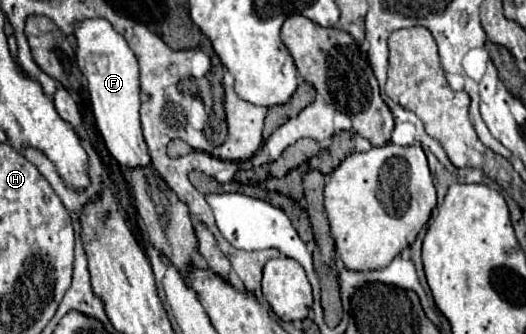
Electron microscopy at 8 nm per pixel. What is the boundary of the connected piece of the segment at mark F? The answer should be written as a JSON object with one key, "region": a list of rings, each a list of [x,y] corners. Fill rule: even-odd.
{"region":[[[87,19],[75,29],[77,65],[87,79],[93,115],[103,141],[113,159],[127,171],[135,167],[149,167],[151,157],[141,129],[141,91],[139,91],[139,63],[127,41],[111,27],[107,19]]]}

